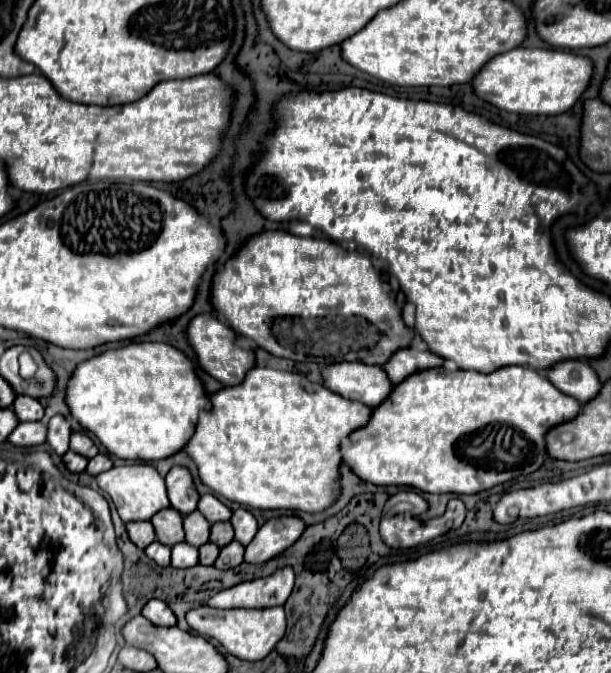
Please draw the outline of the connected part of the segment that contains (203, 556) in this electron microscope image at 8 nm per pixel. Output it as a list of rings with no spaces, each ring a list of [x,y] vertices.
[[[206,543],[198,551],[200,551],[200,563],[202,565],[214,565],[214,561],[216,561],[216,557],[220,553],[220,547],[214,545],[214,543]]]

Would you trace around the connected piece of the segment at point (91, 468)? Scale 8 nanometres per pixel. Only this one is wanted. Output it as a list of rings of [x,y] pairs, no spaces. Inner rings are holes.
[[[98,453],[96,457],[92,457],[92,459],[88,461],[88,467],[86,467],[86,471],[88,471],[90,475],[98,475],[98,473],[108,471],[108,469],[112,469],[112,461],[110,461],[108,455],[102,455],[102,453]]]

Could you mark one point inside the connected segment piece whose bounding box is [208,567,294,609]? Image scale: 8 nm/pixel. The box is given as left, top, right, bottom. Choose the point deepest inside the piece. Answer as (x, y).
(270, 591)

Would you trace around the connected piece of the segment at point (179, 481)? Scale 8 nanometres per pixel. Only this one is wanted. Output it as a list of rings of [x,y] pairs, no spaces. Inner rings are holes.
[[[172,467],[170,473],[166,475],[166,487],[168,487],[170,503],[176,511],[180,511],[182,515],[188,515],[196,509],[200,495],[186,467]]]

